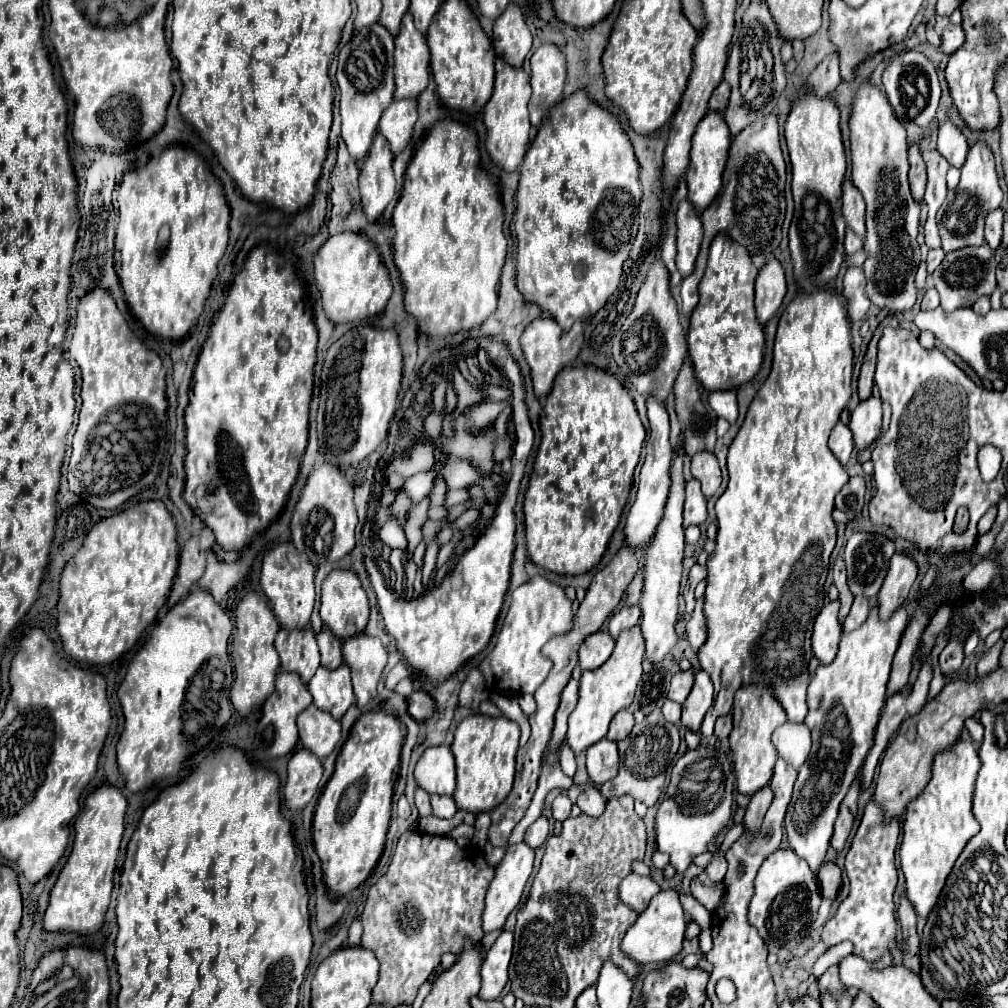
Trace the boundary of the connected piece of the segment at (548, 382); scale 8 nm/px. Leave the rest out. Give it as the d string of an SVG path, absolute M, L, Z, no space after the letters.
M538 317L526 327L526 331L520 339L520 345L522 345L528 365L532 369L532 383L534 383L536 397L550 393L554 377L558 375L558 371L564 365L574 363L574 359L578 357L578 351L582 349L582 343L584 343L584 321L574 323L574 327L570 331L562 331L562 327L558 327L558 323L554 323L554 319Z

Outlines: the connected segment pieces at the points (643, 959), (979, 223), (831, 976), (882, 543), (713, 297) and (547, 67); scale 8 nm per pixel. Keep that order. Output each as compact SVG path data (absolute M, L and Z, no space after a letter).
M666 889L654 895L646 911L636 919L636 923L628 929L624 941L622 941L622 951L628 953L636 963L664 963L674 959L682 951L682 941L684 941L684 929L686 929L686 919L680 903L680 891L676 889Z
M976 141L966 157L966 163L962 165L962 177L958 183L958 191L966 193L948 193L946 205L938 211L940 217L940 239L942 239L942 249L948 251L958 251L966 245L982 245L984 243L984 225L986 225L986 215L994 209L1000 207L1002 203L1002 189L998 185L996 177L996 167L994 167L994 155L988 147L986 141Z
M832 965L830 969L826 969L826 973L820 977L818 985L820 985L822 989L828 989L828 991L834 991L834 993L840 993L840 991L844 989L844 985L842 985L840 979L838 979L838 967Z
M854 533L844 545L844 563L852 595L876 597L896 551L894 541L878 533Z
M718 233L712 239L708 267L700 281L700 303L692 311L688 329L688 353L694 363L694 373L708 391L736 389L748 383L762 365L764 331L754 313L756 275L758 269L742 245L726 233Z
M540 45L532 59L532 97L528 103L530 123L538 127L544 113L562 99L564 81L566 81L566 57L556 45Z

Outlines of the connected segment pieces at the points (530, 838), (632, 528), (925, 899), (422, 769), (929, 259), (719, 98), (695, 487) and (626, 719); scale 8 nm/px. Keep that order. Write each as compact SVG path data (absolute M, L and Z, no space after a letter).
M542 815L540 819L536 819L536 821L528 827L524 841L526 841L532 849L538 849L538 847L548 839L548 835L550 835L550 821Z
M652 395L646 399L646 409L648 409L648 419L650 419L650 439L646 445L646 459L640 469L640 483L638 483L638 493L636 501L630 507L630 513L626 517L624 525L624 535L626 543L640 549L646 547L648 541L652 539L656 525L660 523L664 515L664 505L668 501L670 493L670 459L672 459L672 445L670 445L670 423L668 423L668 413L660 401L654 401Z
M958 739L952 747L934 755L928 785L924 787L920 799L914 799L914 803L906 809L900 859L906 877L906 895L912 901L918 917L928 917L938 901L948 873L954 867L954 861L966 843L980 831L980 825L972 815L972 791L980 767L982 763L972 741Z
M438 745L426 749L414 769L414 779L416 785L430 795L452 795L456 787L456 771L450 747Z
M930 249L928 251L925 260L928 273L932 273L932 271L934 271L934 269L940 265L942 257L944 257L944 251L942 251L942 249Z
M720 81L720 85L714 89L708 105L712 111L724 111L728 105L728 97L730 97L730 87L726 81Z
M690 479L686 483L686 503L684 503L684 527L702 525L708 517L706 511L706 497L700 491L700 483Z
M622 709L622 711L618 711L618 713L614 715L606 739L618 743L618 741L626 739L626 735L630 735L632 727L634 727L634 717L632 717L632 713L628 713L626 709Z

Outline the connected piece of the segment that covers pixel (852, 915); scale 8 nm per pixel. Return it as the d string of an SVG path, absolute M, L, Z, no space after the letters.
M870 801L866 805L860 827L858 827L858 831L852 839L850 851L846 855L846 873L848 873L848 879L850 879L850 895L838 905L834 917L824 925L824 931L822 931L822 941L828 947L848 939L848 941L854 943L854 955L858 955L866 961L874 961L886 949L890 949L894 953L894 963L896 965L902 963L902 951L900 951L898 941L896 941L896 917L894 917L896 905L894 905L894 899L892 899L892 893L894 893L896 881L898 881L896 867L894 867L894 851L896 851L896 843L898 843L898 833L900 833L900 821L884 825L882 817L880 817L880 809L874 805L874 801Z

